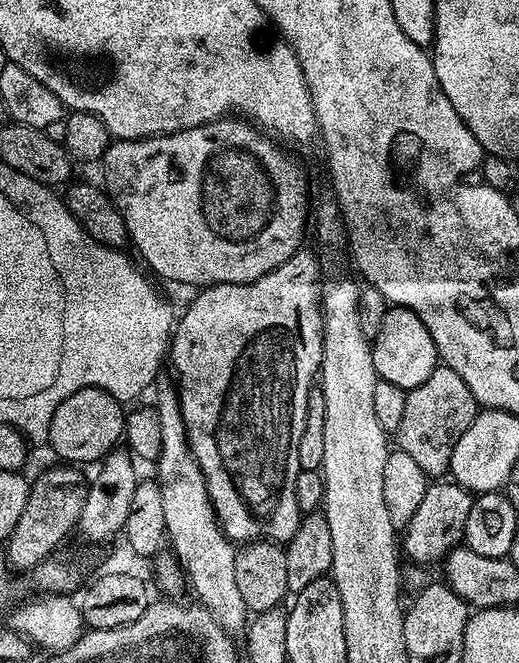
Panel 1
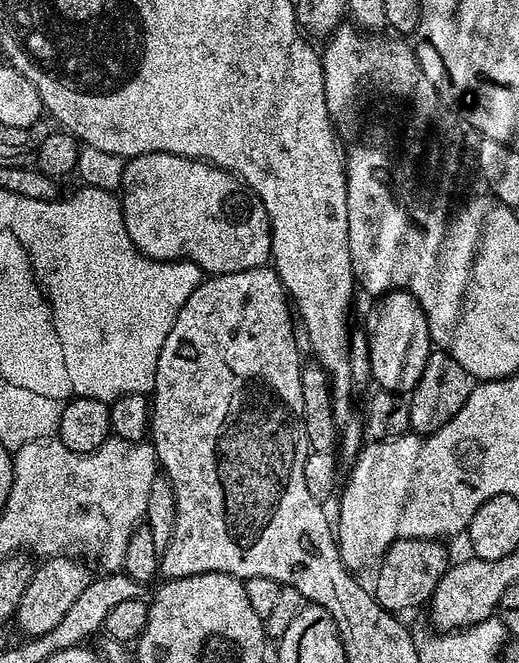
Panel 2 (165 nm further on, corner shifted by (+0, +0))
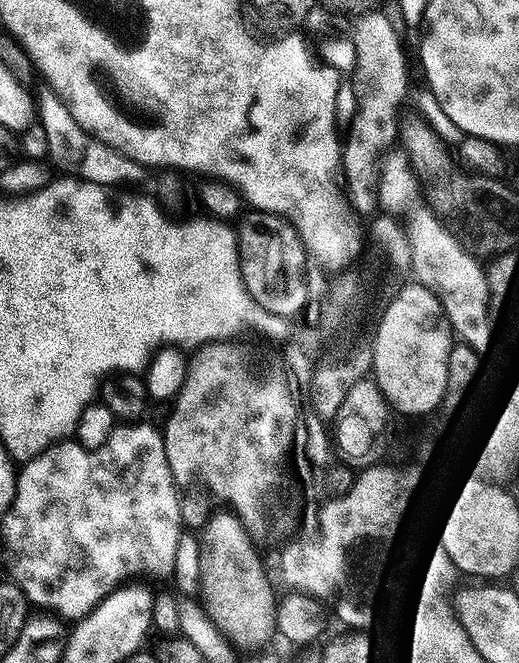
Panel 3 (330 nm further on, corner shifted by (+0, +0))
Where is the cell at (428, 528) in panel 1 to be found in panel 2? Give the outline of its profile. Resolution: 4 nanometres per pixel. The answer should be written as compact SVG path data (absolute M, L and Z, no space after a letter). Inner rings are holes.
M402 538L392 543L378 564L380 573L376 576L374 595L379 604L394 614L422 603L425 605L450 567L448 552L443 546L439 539Z

